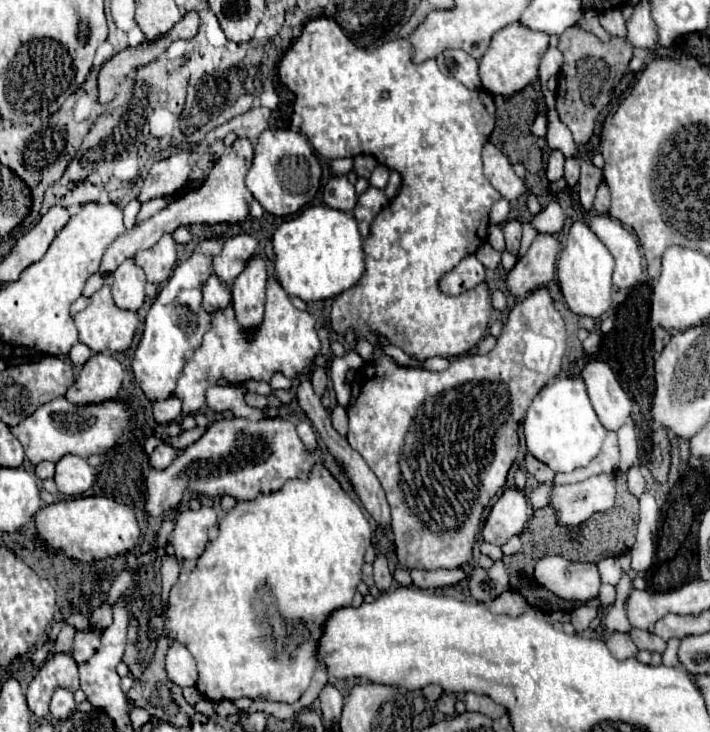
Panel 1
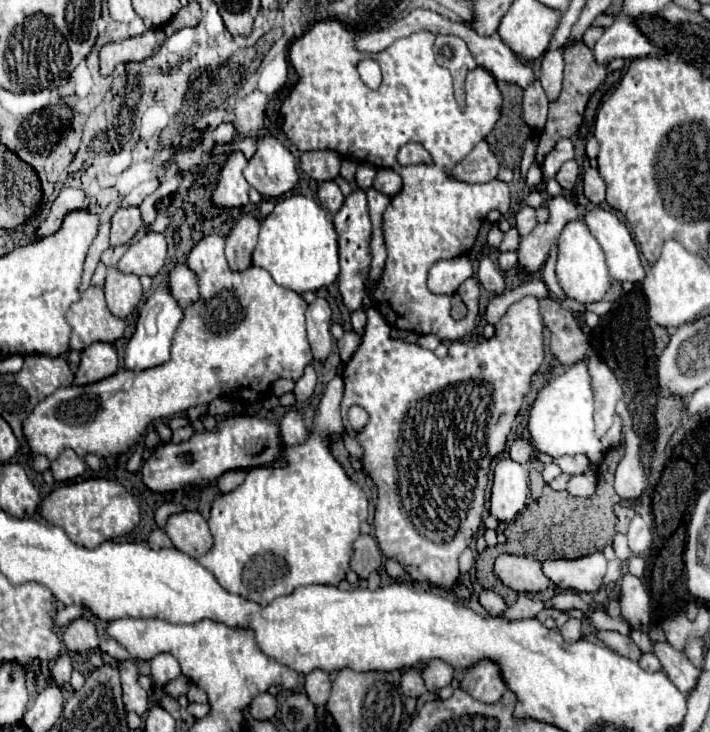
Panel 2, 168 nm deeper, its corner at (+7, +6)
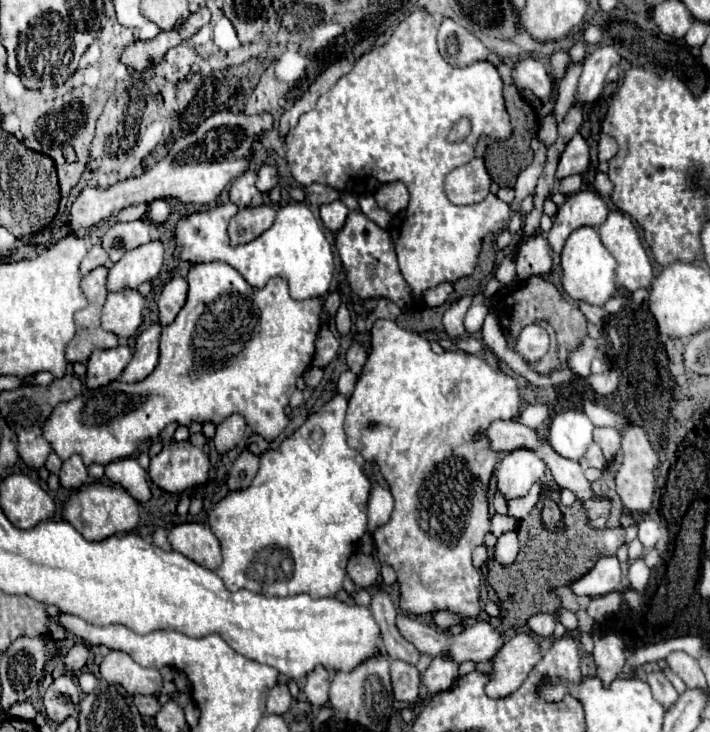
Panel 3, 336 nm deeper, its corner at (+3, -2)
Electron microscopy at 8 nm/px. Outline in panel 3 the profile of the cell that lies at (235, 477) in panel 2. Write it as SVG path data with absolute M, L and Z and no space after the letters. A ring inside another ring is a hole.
M242 452L232 470L230 470L230 476L228 476L228 488L230 490L242 490L242 488L248 488L250 482L254 480L258 472L258 456L254 456L252 452Z

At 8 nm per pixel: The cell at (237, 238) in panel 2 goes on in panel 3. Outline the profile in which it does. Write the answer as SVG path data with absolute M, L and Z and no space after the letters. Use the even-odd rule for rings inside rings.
M260 204L260 206L250 206L240 210L228 226L230 232L230 242L232 244L244 244L254 238L258 238L264 230L272 226L276 218L276 206L274 204Z

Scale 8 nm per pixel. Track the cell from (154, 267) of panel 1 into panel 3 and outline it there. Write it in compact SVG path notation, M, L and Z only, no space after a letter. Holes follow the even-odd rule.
M148 242L132 252L126 252L110 270L106 288L110 292L120 292L126 288L138 288L142 282L154 280L160 274L164 260L162 242Z

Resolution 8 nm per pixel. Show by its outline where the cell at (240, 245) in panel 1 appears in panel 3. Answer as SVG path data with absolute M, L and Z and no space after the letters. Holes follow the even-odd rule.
M208 262L196 264L190 268L188 276L188 298L184 308L178 312L176 320L162 328L160 332L160 348L162 356L154 372L136 384L124 384L114 380L100 390L88 392L86 396L68 400L58 404L44 424L44 436L52 444L52 450L60 456L60 460L68 460L72 454L80 454L84 464L90 466L98 462L102 466L128 458L136 452L138 444L146 438L150 440L154 434L158 436L164 426L178 422L190 426L192 422L212 422L214 426L222 424L230 414L244 416L246 424L252 432L264 436L268 442L276 440L288 424L284 408L292 392L296 390L296 380L300 374L308 370L314 356L314 340L320 330L320 312L322 300L310 298L304 302L296 302L288 294L288 284L282 278L272 278L264 288L252 288L232 266L226 262ZM222 298L222 326L218 326L218 312ZM202 330L202 368L196 364L194 352L190 344L194 342L194 332Z

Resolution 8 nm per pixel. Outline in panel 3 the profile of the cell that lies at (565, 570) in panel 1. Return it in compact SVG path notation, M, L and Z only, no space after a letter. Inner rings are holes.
M616 556L610 558L600 558L596 562L596 566L582 576L580 580L576 580L570 588L574 594L578 596L604 596L614 592L622 582L622 568Z

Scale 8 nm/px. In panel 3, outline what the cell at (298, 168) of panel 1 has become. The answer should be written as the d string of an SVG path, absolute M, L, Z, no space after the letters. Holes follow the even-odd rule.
M264 164L264 166L258 170L258 182L256 182L256 188L258 188L260 192L270 192L276 184L278 184L276 168Z

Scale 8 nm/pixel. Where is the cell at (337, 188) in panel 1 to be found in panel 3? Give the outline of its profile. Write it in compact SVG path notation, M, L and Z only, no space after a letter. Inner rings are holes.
M340 200L320 206L320 220L322 220L324 228L328 228L330 232L338 232L344 226L348 214L350 214L350 210Z

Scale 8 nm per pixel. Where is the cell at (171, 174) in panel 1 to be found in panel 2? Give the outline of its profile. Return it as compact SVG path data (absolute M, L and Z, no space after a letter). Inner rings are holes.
M154 178L150 184L136 186L136 188L134 188L134 190L132 190L124 200L122 200L122 206L124 206L124 208L128 208L128 206L140 206L142 200L158 188L158 184L160 184L160 178Z

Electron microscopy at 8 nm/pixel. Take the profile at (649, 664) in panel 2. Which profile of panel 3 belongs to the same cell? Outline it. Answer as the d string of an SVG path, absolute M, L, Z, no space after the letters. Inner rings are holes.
M650 672L646 682L652 688L652 694L656 696L656 700L660 700L660 704L664 704L666 710L672 708L672 704L676 704L678 692L674 690L674 686L668 682L668 678L662 672Z

